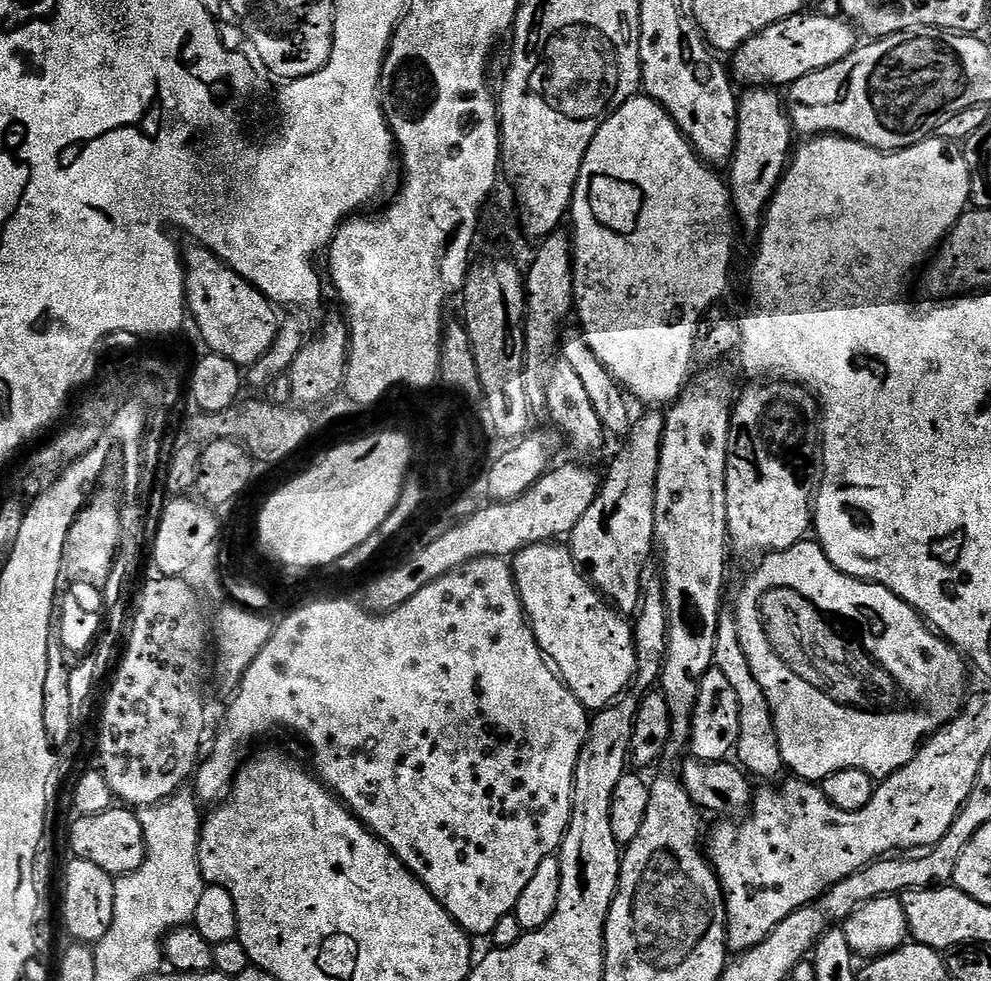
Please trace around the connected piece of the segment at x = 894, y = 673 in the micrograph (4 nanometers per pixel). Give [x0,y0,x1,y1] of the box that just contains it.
[734,538,969,782]

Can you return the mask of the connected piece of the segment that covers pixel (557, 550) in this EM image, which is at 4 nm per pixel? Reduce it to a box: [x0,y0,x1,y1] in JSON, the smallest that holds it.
[511,542,636,714]

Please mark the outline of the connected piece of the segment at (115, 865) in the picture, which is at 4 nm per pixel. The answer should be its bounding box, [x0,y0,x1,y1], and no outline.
[68,806,144,878]

